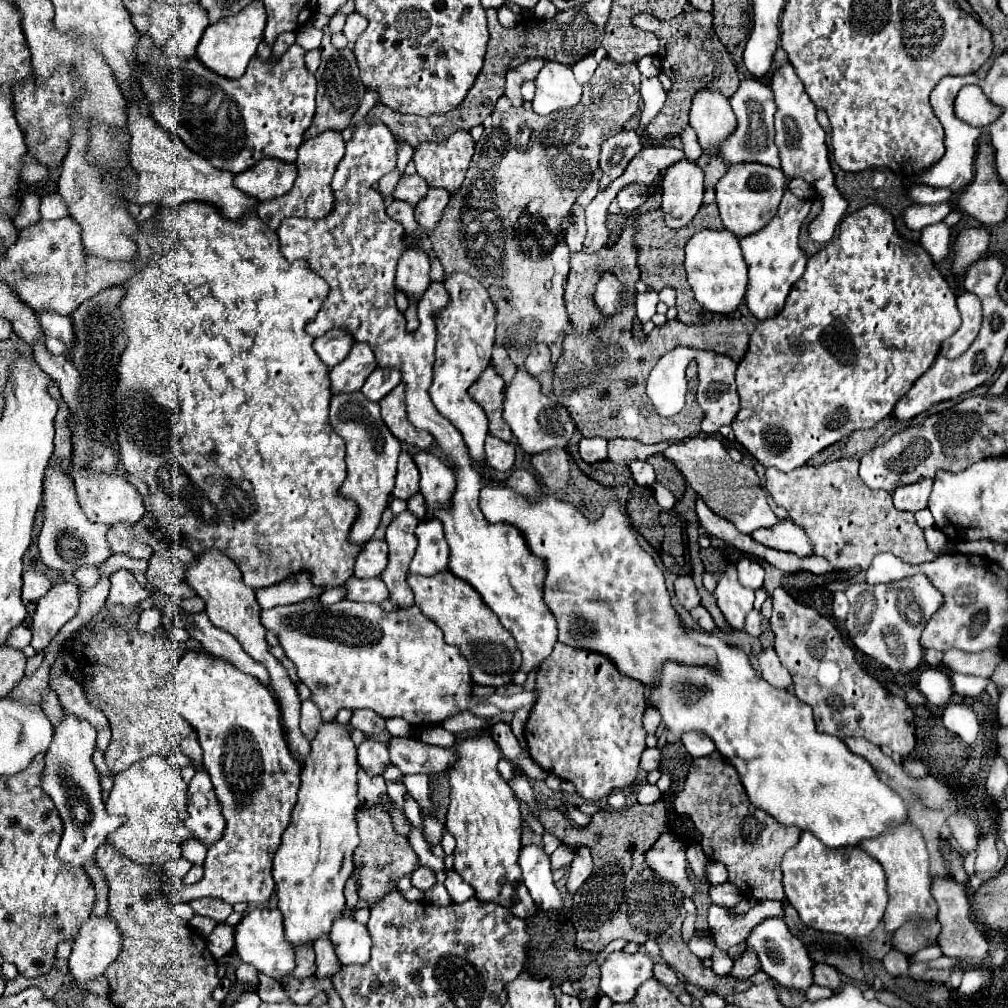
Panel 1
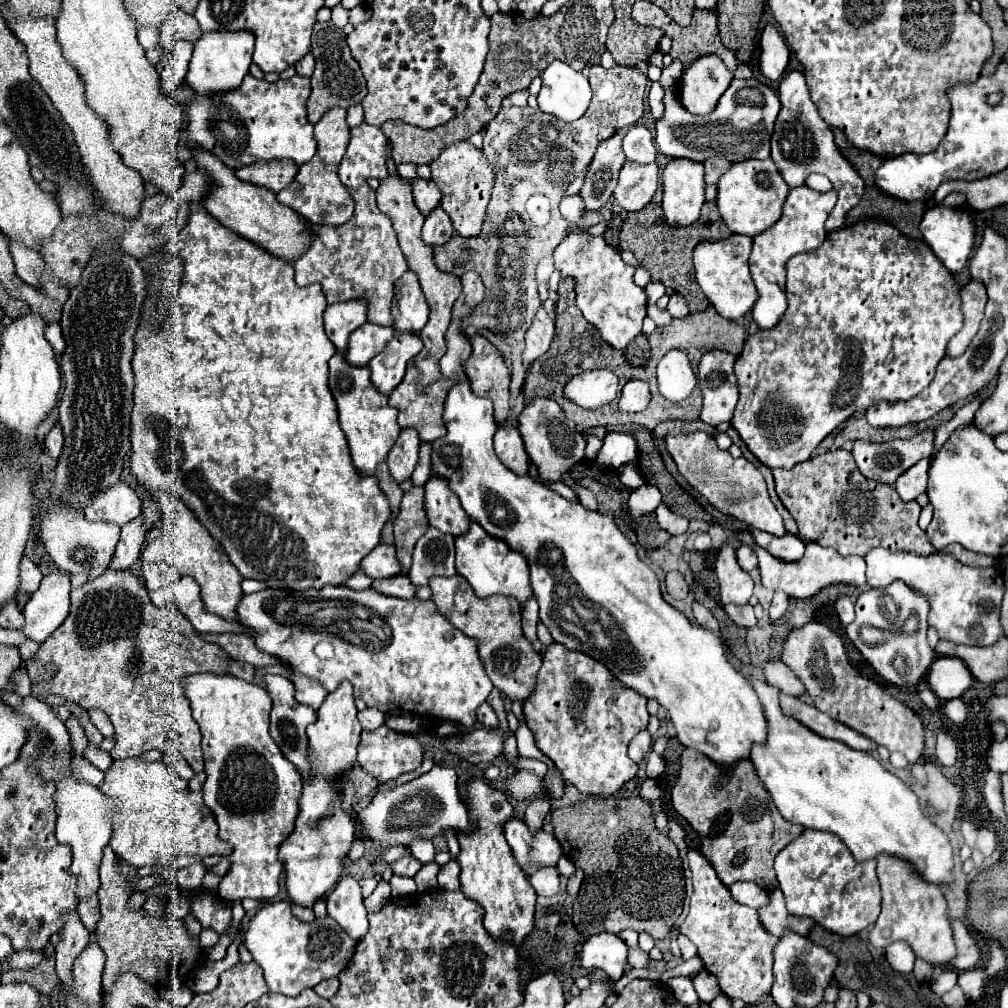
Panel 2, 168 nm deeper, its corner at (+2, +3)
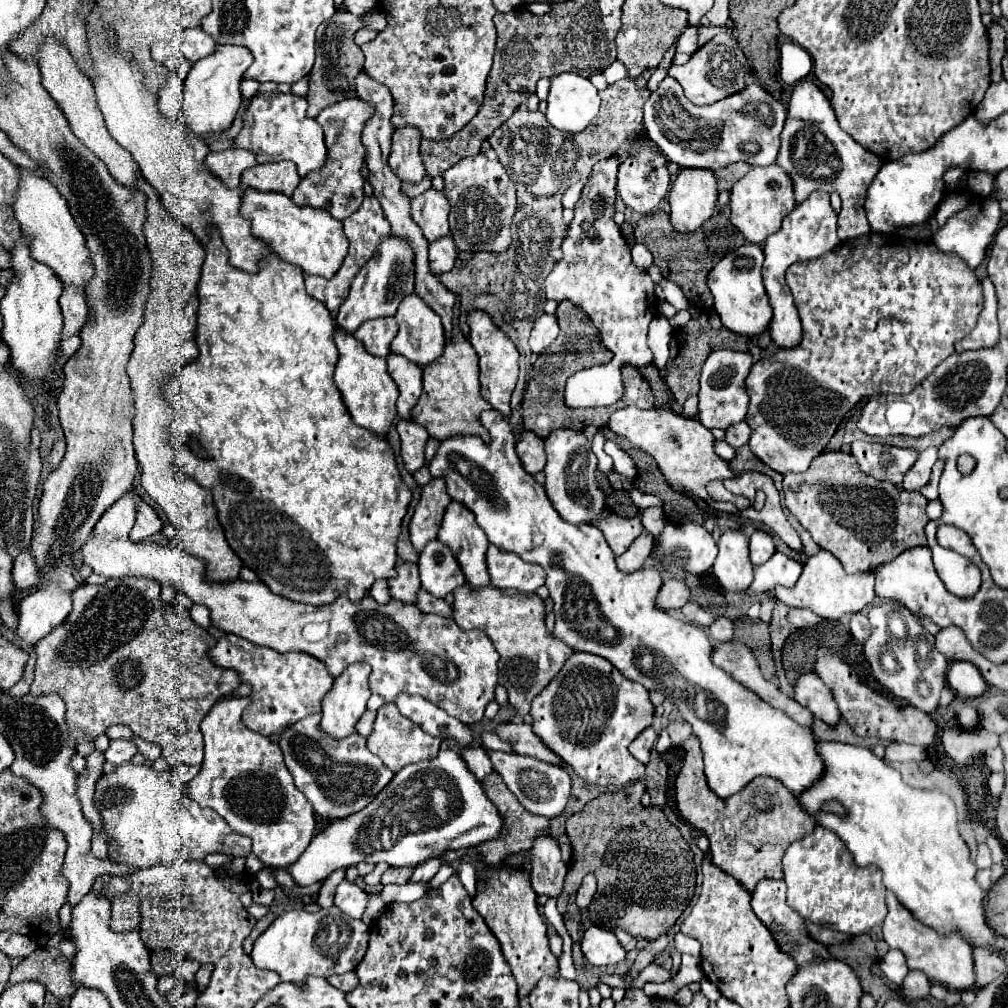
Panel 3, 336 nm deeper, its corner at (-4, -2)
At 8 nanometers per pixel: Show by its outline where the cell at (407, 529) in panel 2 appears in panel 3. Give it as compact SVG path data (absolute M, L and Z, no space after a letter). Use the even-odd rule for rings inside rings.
M431 479L423 487L421 499L419 499L415 513L411 517L411 523L409 523L411 543L417 551L421 551L427 541L437 537L445 507L449 503L451 503L451 497L447 493L445 479Z

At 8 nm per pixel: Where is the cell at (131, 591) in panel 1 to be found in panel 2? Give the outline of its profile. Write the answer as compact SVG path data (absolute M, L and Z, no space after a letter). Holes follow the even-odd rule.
M135 518L133 522L123 526L121 540L117 544L117 550L111 560L111 570L129 570L135 566L141 546L145 542L145 528L141 526L141 518Z

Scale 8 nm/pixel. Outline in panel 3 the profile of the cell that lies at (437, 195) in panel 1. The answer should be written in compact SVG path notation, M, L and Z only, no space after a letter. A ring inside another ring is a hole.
M441 237L429 245L429 267L435 275L443 275L453 269L457 259L457 247L451 237Z

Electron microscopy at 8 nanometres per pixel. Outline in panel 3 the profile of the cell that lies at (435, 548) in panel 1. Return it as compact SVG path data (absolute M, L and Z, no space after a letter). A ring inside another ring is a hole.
M437 539L429 541L421 551L419 573L421 587L437 597L445 597L447 593L453 593L457 587L465 585L465 577L455 555Z

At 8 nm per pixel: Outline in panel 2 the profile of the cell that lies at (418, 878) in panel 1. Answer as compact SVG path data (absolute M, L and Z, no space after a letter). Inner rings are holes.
M407 856L407 858L401 858L401 860L393 862L389 868L395 870L397 876L409 876L409 878L413 878L413 876L419 872L421 866L423 866L423 864L421 864L419 860L415 860L413 856Z

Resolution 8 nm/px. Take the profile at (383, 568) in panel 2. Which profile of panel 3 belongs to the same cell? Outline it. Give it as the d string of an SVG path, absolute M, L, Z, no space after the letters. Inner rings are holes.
M399 561L397 577L389 579L389 589L391 589L393 599L399 599L403 603L417 603L417 591L421 589L417 565Z

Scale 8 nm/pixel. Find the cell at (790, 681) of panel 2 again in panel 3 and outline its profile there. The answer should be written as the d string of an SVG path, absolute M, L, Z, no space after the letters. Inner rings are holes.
M805 673L797 679L795 699L829 727L835 727L841 719L839 707L833 699L833 693L829 691L829 685L825 685L815 673Z

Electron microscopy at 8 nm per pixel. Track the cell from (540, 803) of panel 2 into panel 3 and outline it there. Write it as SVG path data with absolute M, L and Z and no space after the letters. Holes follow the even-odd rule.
M551 835L535 839L531 849L531 885L537 895L559 899L563 893L567 865L561 859L557 841Z

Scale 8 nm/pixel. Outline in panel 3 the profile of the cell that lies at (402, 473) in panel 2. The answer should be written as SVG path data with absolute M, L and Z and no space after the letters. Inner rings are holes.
M401 419L397 423L397 431L401 437L401 457L405 463L405 469L409 473L415 473L425 465L425 443L429 439L429 433L421 423L415 423L411 419Z

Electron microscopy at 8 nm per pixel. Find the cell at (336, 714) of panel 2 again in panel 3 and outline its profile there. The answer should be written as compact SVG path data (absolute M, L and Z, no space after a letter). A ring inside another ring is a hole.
M349 665L327 691L321 701L323 719L321 729L335 739L341 739L355 731L355 723L365 711L369 691L369 665Z

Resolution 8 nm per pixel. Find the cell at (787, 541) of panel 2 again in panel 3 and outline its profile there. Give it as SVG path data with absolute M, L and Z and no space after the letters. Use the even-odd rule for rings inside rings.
M775 553L767 563L755 567L755 579L745 593L757 597L761 593L773 591L777 585L795 587L801 571L803 565L799 561L793 561L783 553Z

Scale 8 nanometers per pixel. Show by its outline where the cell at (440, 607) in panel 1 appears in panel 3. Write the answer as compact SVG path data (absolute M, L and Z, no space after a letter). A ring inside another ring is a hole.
M483 587L479 591L469 589L469 597L465 599L469 605L463 609L455 609L455 615L467 615L467 621L455 621L461 629L483 629L499 651L499 685L503 685L509 693L509 703L519 715L527 715L533 697L537 697L549 681L561 671L565 659L573 655L573 647L555 639L553 633L547 631L545 625L545 603L539 595L517 593L517 591L501 591L497 587Z

